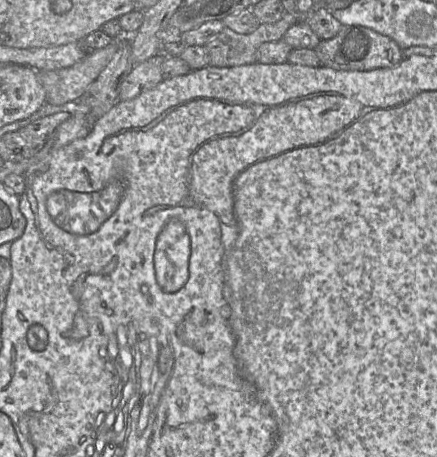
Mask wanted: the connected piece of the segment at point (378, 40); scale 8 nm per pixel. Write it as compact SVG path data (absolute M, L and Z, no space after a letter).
M344 26L333 38L321 40L314 48L321 66L339 71L371 71L397 66L402 61L401 47L390 37L364 26Z

